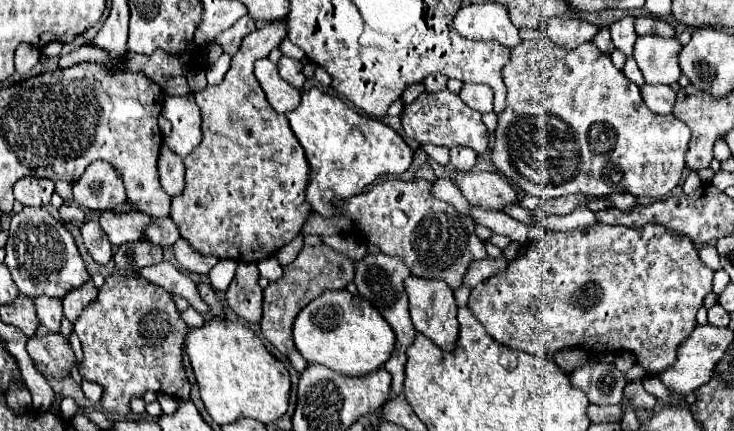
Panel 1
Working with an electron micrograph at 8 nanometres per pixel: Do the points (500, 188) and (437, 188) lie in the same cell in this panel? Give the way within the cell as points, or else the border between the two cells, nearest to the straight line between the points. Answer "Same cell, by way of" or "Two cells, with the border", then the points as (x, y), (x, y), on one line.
Two cells, with the border (450, 179), (462, 191), (462, 195), (471, 203), (472, 207)

